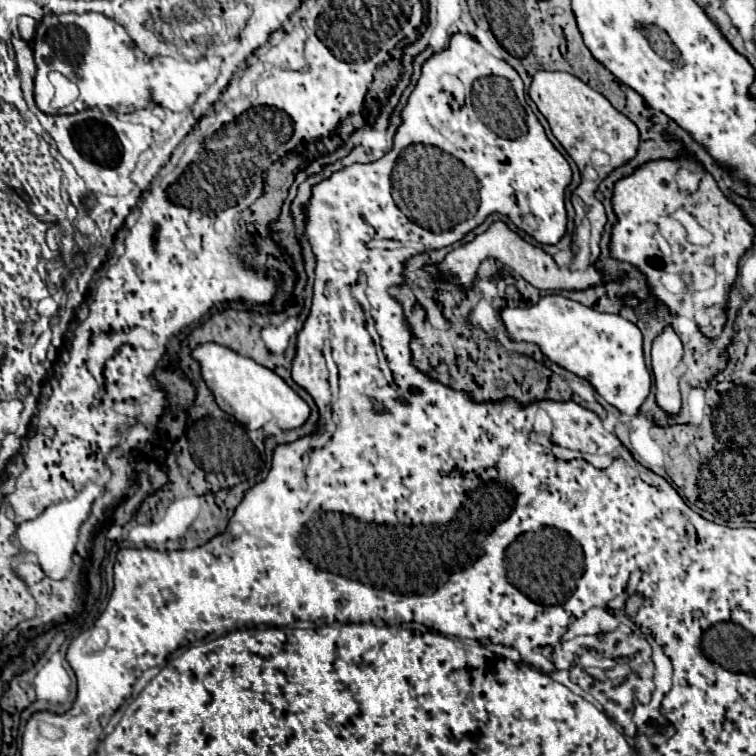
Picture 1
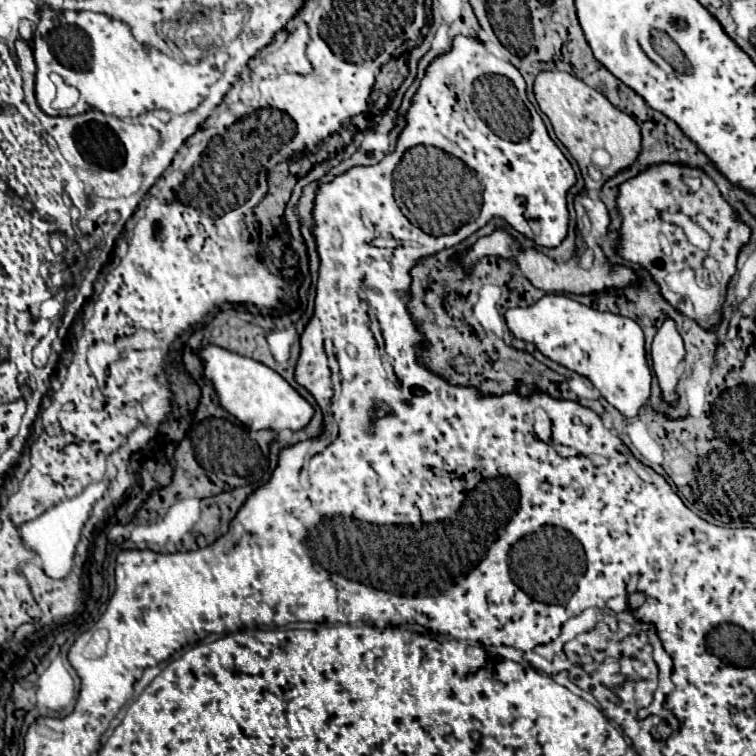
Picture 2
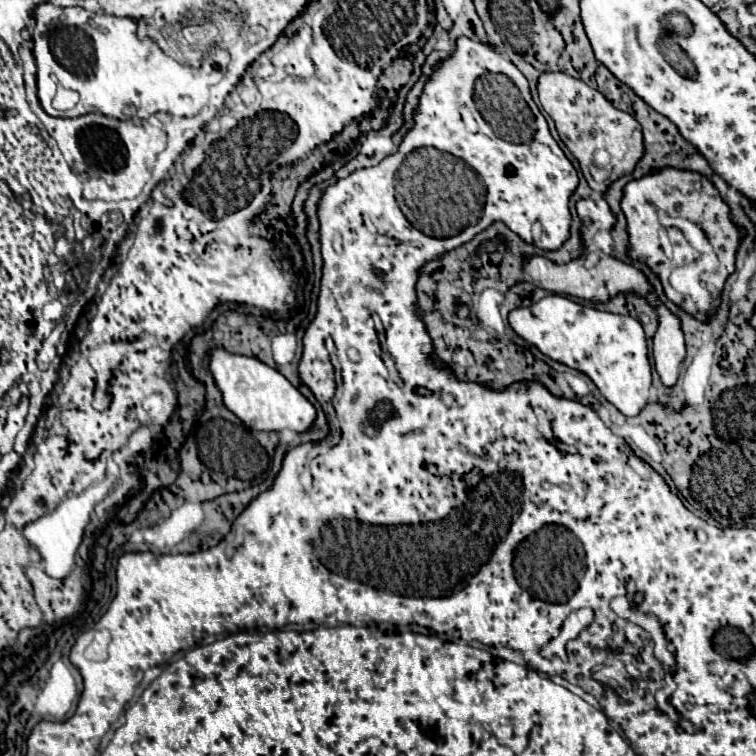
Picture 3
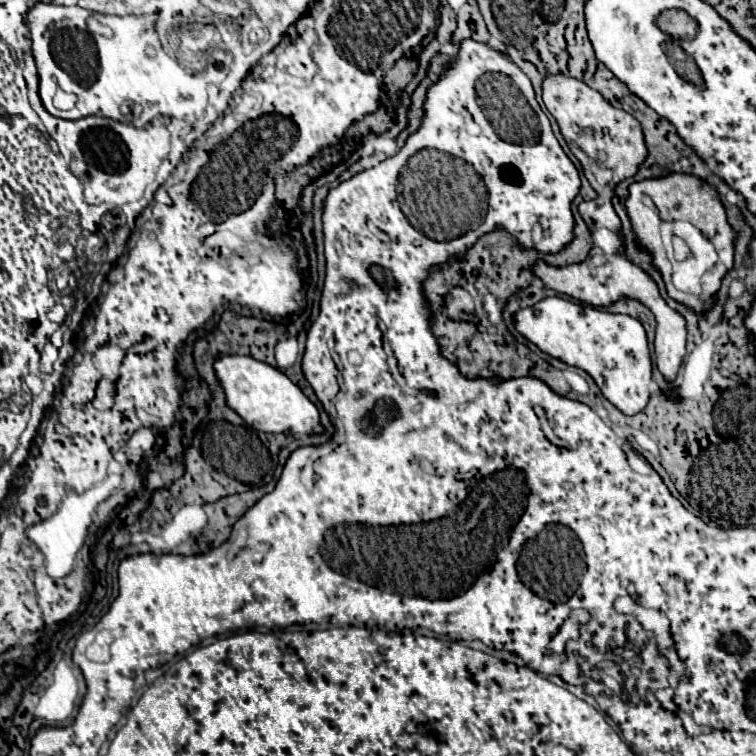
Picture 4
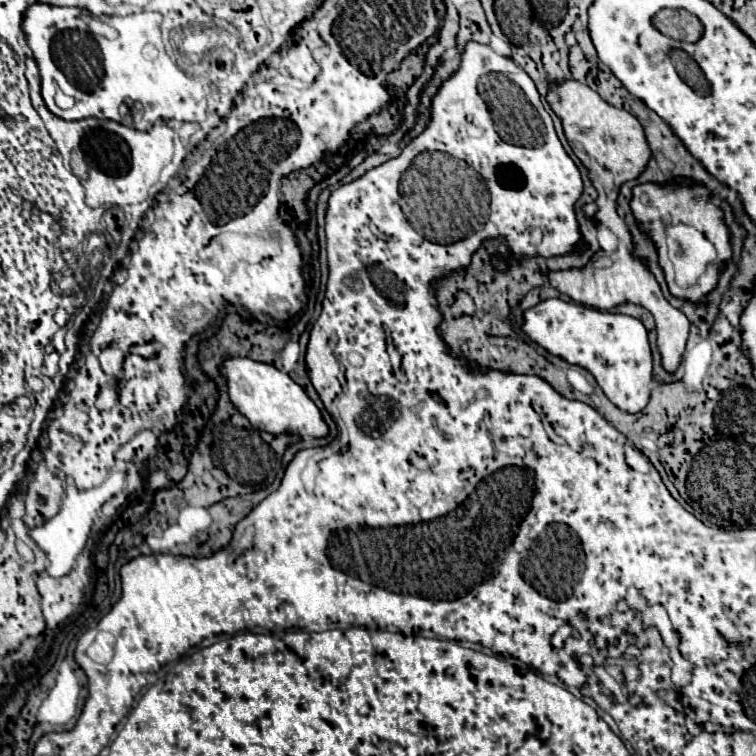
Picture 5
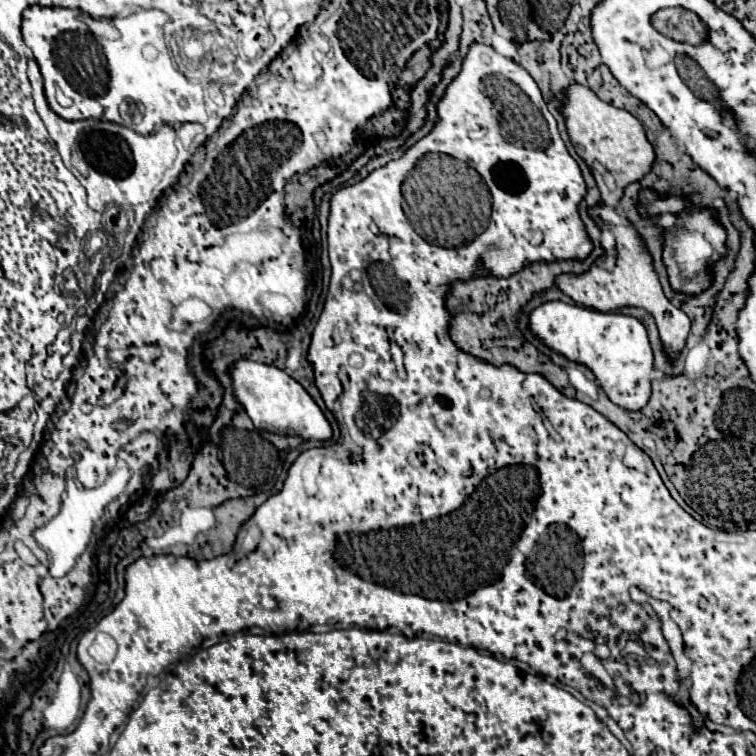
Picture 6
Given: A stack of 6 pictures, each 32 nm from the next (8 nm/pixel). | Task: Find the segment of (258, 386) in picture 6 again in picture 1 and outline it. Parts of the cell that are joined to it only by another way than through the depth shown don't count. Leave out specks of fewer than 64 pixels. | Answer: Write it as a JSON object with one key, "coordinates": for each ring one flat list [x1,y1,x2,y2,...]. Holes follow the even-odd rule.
{"coordinates":[[200,344,192,350,192,356,202,366,202,378,206,380,208,388,214,392,218,406,232,414,238,422,242,422,248,430,264,428,268,422,274,422,282,430,300,428,308,416,310,406,272,370,260,366,252,358,240,356,230,348,220,344]]}

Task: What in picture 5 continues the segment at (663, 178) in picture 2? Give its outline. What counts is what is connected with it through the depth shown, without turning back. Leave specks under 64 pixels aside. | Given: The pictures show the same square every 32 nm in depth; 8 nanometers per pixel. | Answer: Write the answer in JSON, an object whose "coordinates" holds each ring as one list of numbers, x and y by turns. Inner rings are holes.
{"coordinates":[[684,180,684,188,680,188,680,192,660,192,660,188,656,188,656,184,640,184,640,186,634,188,634,198,632,198,632,202,630,202,632,212,634,212,634,216,638,218,642,230,650,232,652,240,656,242,658,252,660,252,660,264,662,264,662,268,664,268,664,272,666,272,666,280,668,280,670,290,672,290,674,296,680,296,680,288,674,284,672,264,666,262,666,260,668,260,668,250,666,250,666,244,664,244,664,226,660,224,660,220,662,220,664,216,670,216,676,224,678,224,678,222,680,222,680,224,688,224,688,226,694,226,696,230,704,232,704,236,706,236,712,244,718,246,718,258,720,258,720,262,726,262,726,260,730,258,730,254,732,254,732,252,730,252,730,240,728,240,730,234,728,234,728,228,726,228,726,224,724,224,724,220,722,220,722,210,720,210,718,206,714,206,712,202,704,200,704,196,706,196,704,188,696,188,696,186,690,188,690,184,688,184,686,180]]}

